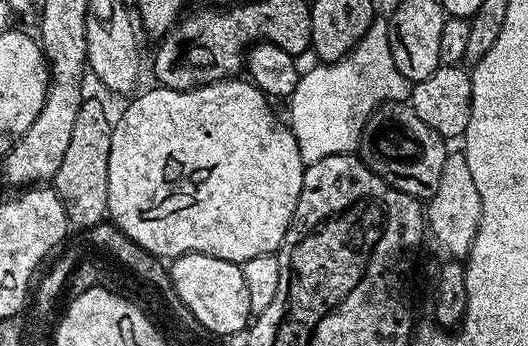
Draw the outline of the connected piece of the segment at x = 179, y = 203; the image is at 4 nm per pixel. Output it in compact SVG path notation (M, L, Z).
M247 78L219 80L185 92L152 86L149 92L144 92L137 100L130 101L125 106L124 113L120 117L118 115L115 117L110 138L108 216L111 223L121 228L134 242L138 242L138 246L142 246L148 253L159 258L175 258L197 252L243 266L250 258L279 253L280 243L284 241L286 230L292 225L292 215L296 209L298 194L302 190L306 165L302 162L302 154L298 154L298 142L294 138L291 127L285 121L283 124L276 117L272 104L273 101Z

